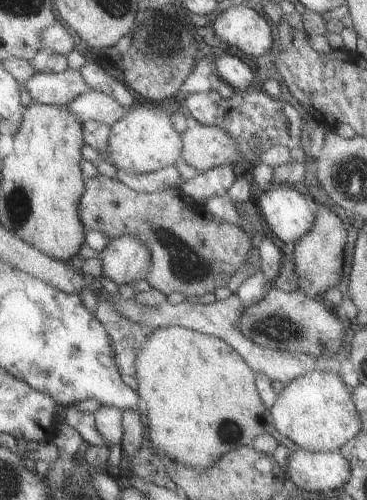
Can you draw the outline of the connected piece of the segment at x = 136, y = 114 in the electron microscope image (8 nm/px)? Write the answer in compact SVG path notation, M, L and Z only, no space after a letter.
M136 103L127 115L110 126L107 157L127 173L151 173L179 160L183 147L181 133L173 127L170 112L164 108Z

